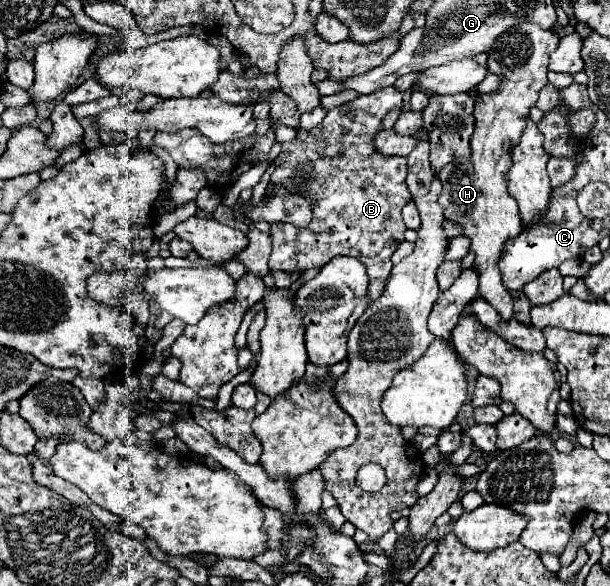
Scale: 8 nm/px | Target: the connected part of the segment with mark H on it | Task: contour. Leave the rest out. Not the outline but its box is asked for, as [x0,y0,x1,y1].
[437,22,559,316]

